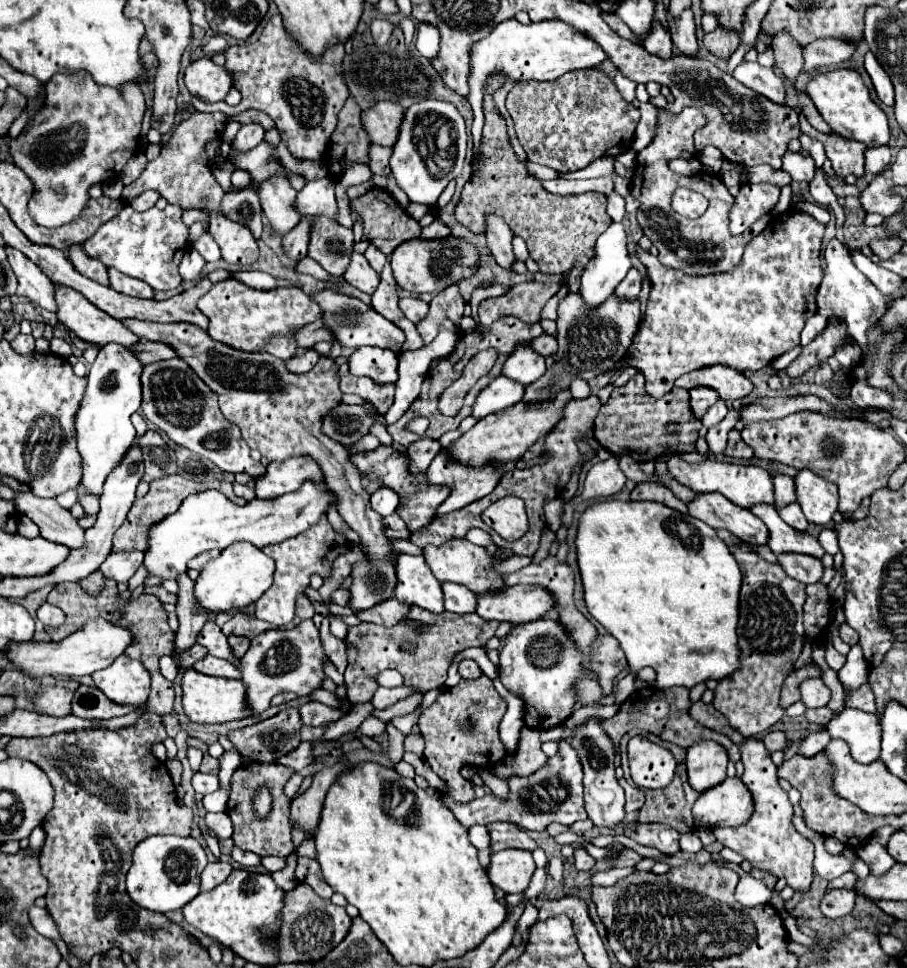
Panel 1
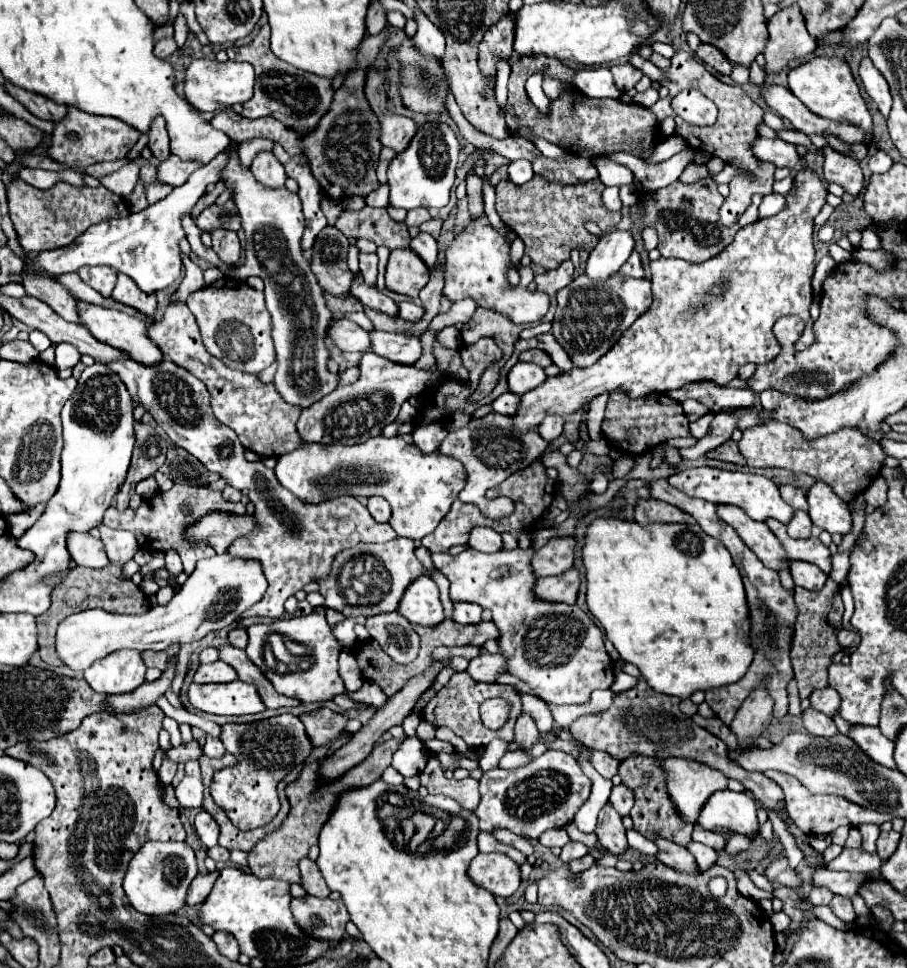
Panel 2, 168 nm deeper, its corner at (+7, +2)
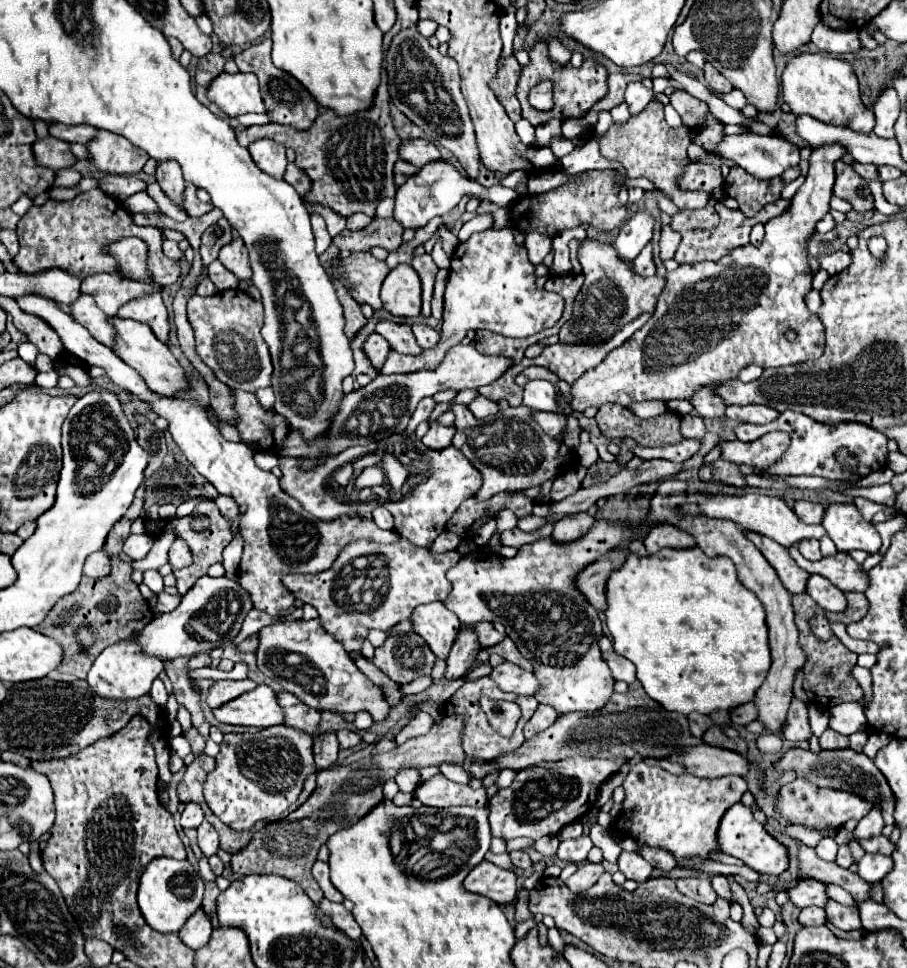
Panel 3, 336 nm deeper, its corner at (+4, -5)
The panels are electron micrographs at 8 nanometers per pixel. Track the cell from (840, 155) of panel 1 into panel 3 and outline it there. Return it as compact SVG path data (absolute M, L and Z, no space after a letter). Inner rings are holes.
M836 162L836 184L834 196L852 204L852 208L860 214L874 210L874 196L870 192L868 180L856 174L856 170L846 162Z

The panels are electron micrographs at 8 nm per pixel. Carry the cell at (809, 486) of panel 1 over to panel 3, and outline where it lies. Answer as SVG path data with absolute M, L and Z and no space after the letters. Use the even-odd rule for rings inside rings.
M832 504L826 508L822 526L840 552L864 550L876 554L882 546L876 528L862 518L854 504Z

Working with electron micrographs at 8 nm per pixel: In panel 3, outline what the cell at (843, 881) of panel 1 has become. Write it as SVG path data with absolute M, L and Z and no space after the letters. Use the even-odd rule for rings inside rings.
M804 908L798 916L798 922L802 926L822 926L822 924L826 924L824 908Z

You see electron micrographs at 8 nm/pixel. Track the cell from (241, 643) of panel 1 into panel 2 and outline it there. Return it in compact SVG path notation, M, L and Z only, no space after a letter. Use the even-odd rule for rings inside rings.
M237 627L231 629L229 635L227 635L227 639L237 649L245 649L247 647L247 631L245 629L237 629Z

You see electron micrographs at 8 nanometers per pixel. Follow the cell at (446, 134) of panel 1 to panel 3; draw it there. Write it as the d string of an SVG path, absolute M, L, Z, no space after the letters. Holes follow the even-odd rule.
M432 162L422 166L422 170L416 176L410 176L406 184L402 184L396 192L396 208L394 208L394 218L404 226L404 228L424 228L432 218L448 214L464 194L472 194L476 197L486 198L491 202L496 202L500 206L508 206L512 200L518 198L518 194L510 188L504 186L492 186L490 190L478 182L470 182L466 176L462 176L454 166L448 162Z

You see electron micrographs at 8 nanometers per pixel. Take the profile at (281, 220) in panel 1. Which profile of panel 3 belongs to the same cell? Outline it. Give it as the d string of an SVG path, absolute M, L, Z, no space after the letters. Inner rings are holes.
M262 138L256 140L248 146L252 160L260 166L260 170L264 170L266 174L274 176L274 178L282 178L284 170L286 170L286 148L270 138Z

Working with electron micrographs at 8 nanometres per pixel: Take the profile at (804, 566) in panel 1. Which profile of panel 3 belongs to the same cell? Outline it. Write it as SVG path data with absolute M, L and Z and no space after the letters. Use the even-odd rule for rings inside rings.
M810 576L806 592L816 600L818 606L822 606L828 612L844 612L846 608L844 592L830 584L830 580L824 580L824 576Z

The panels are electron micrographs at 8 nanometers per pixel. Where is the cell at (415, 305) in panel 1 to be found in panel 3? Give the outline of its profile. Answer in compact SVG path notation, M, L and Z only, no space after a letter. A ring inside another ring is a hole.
M414 324L412 332L414 332L416 340L418 340L418 346L424 348L424 350L430 350L430 348L434 348L440 342L440 334L434 328L430 328L430 326Z

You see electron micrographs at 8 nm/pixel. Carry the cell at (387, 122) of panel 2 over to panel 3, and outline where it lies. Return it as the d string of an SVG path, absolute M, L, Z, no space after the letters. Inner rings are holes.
M406 140L406 142L402 142L400 158L404 158L406 162L410 162L418 168L424 164L430 164L434 160L444 160L440 150L428 140Z

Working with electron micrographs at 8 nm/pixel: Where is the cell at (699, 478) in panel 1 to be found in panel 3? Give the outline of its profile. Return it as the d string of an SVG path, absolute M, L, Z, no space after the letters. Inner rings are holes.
M696 494L700 498L700 508L706 516L712 518L726 518L736 522L740 528L748 530L748 532L756 532L762 536L768 536L772 540L776 540L778 544L790 548L806 538L816 538L820 540L822 536L826 536L824 526L808 526L804 522L800 522L800 518L794 514L794 510L778 496L762 496L762 494L744 494L744 496L712 496L708 498L706 494Z

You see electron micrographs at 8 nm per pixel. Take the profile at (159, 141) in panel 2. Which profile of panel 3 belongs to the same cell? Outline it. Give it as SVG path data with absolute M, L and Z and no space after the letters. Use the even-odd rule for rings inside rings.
M164 162L158 164L156 168L156 182L160 184L162 192L184 210L184 188L186 188L186 180L182 176L182 170L176 162Z

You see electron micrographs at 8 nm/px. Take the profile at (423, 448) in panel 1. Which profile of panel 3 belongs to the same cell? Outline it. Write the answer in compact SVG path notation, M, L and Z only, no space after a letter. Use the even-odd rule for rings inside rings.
M430 420L430 428L424 434L422 442L432 450L440 450L440 448L446 448L452 444L454 434L456 434L454 426L444 426L438 420Z

